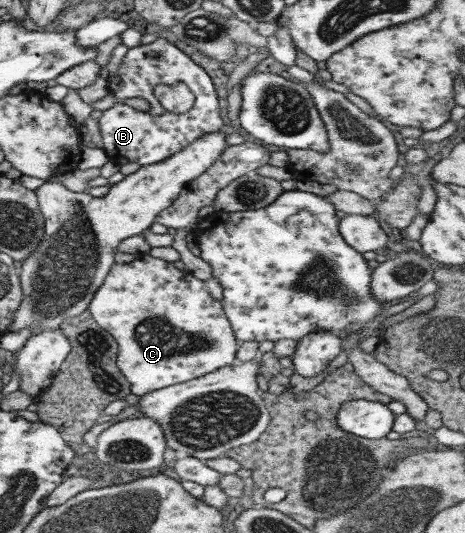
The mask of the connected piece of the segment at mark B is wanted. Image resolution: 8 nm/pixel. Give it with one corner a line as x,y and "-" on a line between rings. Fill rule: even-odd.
159,37
152,44
145,44
144,46
137,46
127,51
123,58
123,66
119,68
115,78
108,80
108,87
110,93
117,99
117,104
109,110
103,112
103,116
99,118
99,132
101,133
101,140
103,141
102,149
105,150
109,160
119,165
126,165
128,163
137,163
140,167
145,167
151,164
156,164
173,156
187,144
191,144
194,140
209,134
210,132
217,132
226,123
221,118
221,109
219,109
219,96
217,90
209,78
206,71
196,64
187,54
179,50
177,46
170,44
167,40
-
158,84
186,84
193,92
195,101
194,106
189,111
177,115
165,110
161,104
157,102
154,96
155,87
-
141,98
149,103
150,110
148,112
139,112
127,104
123,104
123,99

